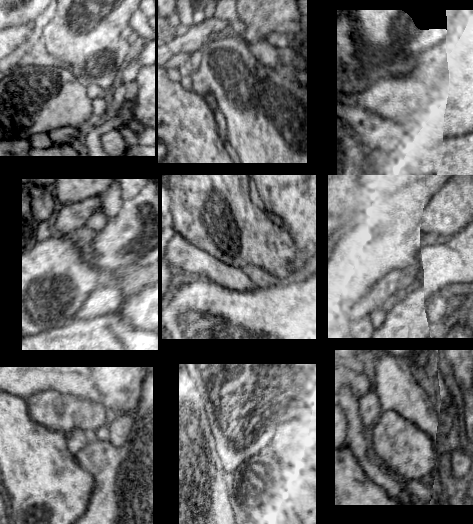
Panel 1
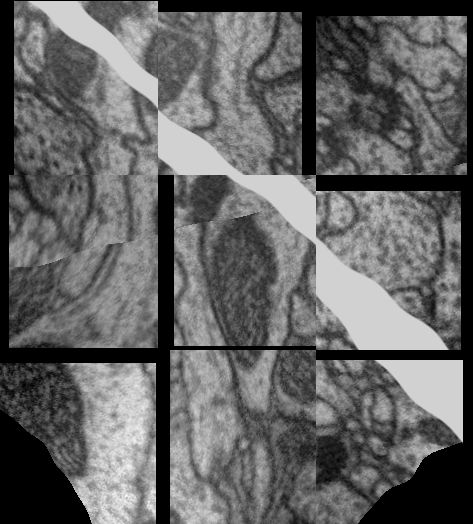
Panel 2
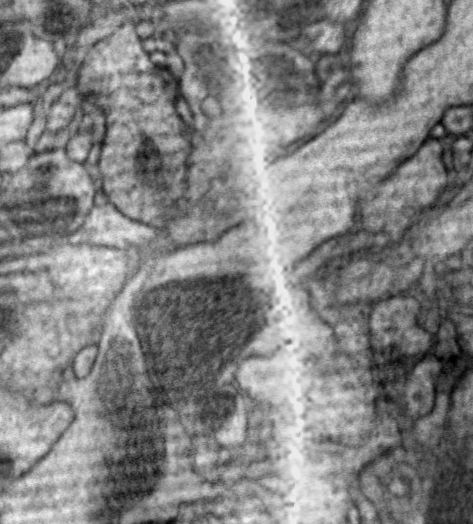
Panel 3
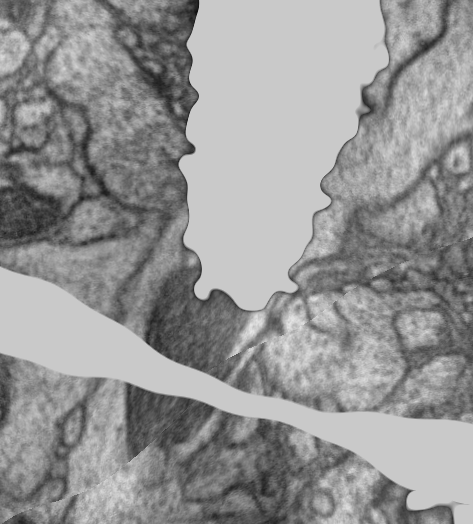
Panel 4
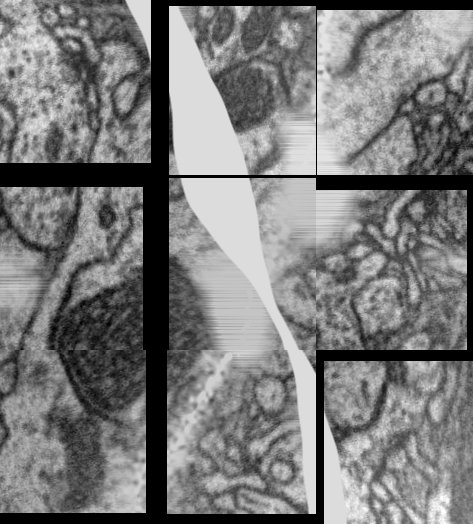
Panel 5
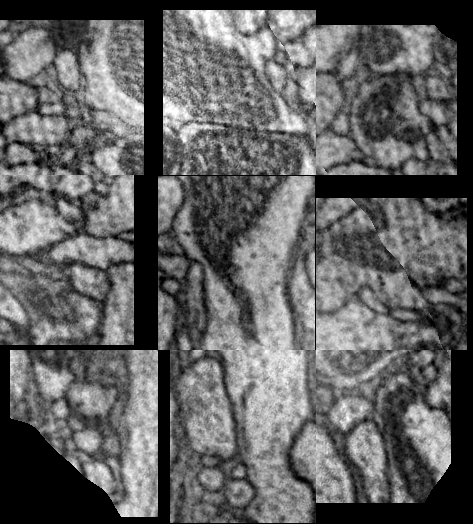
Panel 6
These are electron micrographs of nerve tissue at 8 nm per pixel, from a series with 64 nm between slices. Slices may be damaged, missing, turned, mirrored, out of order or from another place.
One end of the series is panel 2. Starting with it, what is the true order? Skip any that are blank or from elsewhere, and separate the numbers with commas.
2, 4, 5, 3, 6, 1

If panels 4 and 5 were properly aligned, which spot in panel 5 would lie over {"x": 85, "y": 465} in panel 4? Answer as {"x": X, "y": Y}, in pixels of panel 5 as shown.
{"x": 25, "y": 414}

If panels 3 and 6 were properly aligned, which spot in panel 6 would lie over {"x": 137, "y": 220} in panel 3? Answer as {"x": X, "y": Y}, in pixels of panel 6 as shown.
{"x": 349, "y": 212}

